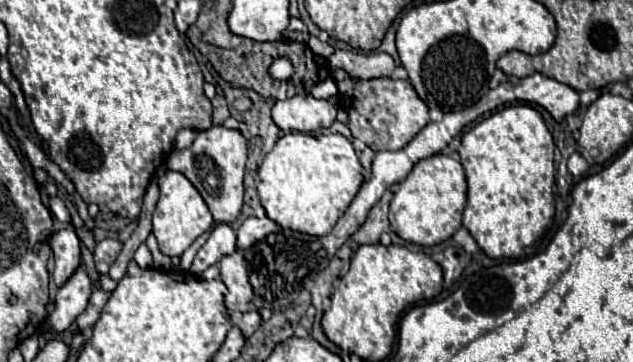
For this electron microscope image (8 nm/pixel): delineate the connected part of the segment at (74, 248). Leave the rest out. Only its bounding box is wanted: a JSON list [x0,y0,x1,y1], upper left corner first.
[40,228,82,286]

